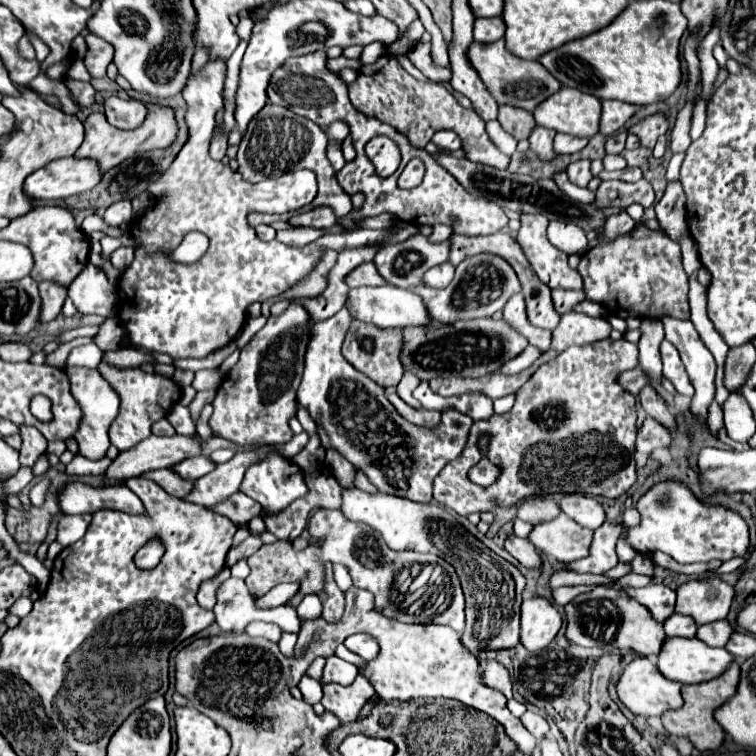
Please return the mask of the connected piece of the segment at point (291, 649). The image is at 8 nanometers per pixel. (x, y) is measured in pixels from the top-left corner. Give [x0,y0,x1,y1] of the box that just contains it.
[280,633,296,658]

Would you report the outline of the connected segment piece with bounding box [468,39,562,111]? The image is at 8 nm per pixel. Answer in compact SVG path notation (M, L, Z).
M504 39L486 45L472 43L468 49L468 59L472 67L478 71L480 79L486 83L488 91L494 95L498 105L516 105L516 107L524 107L526 111L534 111L540 105L540 101L548 99L562 87L560 81L554 75L550 75L550 71L542 67L538 61L526 61L512 55L504 47Z

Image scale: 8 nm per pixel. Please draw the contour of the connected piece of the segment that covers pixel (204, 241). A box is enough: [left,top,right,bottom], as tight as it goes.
[172,231,208,263]

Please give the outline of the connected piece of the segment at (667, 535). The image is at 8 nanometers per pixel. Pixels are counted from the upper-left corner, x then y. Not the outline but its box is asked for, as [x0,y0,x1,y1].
[638,481,748,563]

